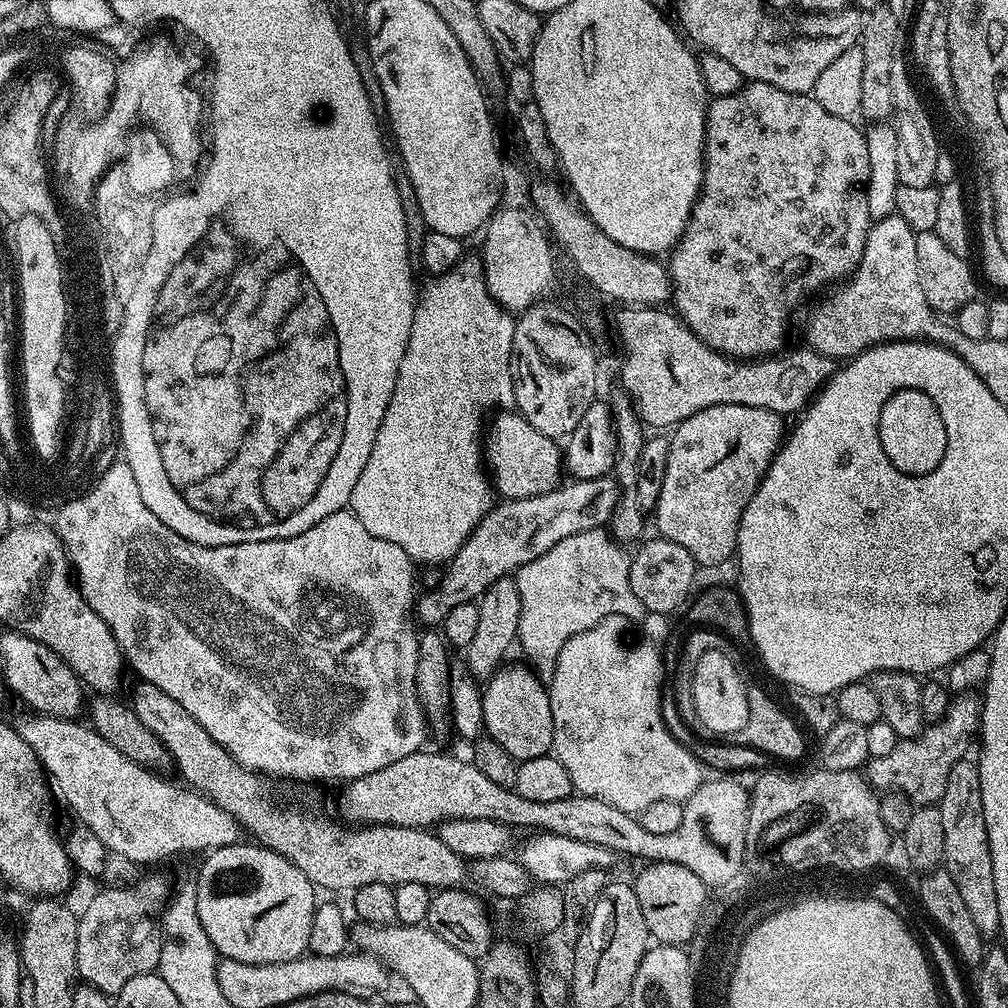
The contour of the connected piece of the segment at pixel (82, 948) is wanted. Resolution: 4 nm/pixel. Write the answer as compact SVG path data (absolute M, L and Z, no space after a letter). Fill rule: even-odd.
M152 870L129 888L104 888L88 900L84 913L76 921L78 930L78 954L76 970L79 979L110 997L138 974L156 972L164 945L162 924L158 917L170 899L168 880L162 873Z

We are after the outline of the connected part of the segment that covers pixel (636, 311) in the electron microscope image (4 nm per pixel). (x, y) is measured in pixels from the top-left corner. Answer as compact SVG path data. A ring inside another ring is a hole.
M624 306L620 310L616 316L616 336L620 339L621 350L624 351L624 361L620 364L618 384L632 399L632 405L636 407L642 424L652 430L671 429L686 418L698 414L698 410L706 410L707 407L719 404L761 407L762 410L781 414L796 411L799 413L836 373L838 367L833 357L823 356L807 346L801 346L797 352L785 351L779 358L747 360L725 356L723 352L716 352L710 346L706 346L706 342L699 340L679 316L671 311L663 312L663 307Z

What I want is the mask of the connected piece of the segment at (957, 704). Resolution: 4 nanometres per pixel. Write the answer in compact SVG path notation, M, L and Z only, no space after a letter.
M961 692L953 695L949 702L949 708L945 716L921 730L917 736L909 740L897 739L894 750L890 754L885 754L882 758L871 758L866 765L866 779L873 788L881 793L901 792L907 800L911 800L916 806L936 806L939 805L942 794L946 794L946 778L950 778L950 770L959 760L965 759L969 755L968 747L973 747L980 731L980 709L982 700L976 692Z

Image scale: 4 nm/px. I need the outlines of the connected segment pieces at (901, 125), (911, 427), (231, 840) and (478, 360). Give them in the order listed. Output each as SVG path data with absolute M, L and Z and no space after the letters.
M897 58L890 66L890 94L894 98L890 123L898 138L898 178L906 186L930 187L937 183L936 167L940 164L940 140L932 125L932 116L926 105L920 101L912 80L908 77L908 64L904 58Z
M898 390L880 411L878 438L886 458L907 476L921 476L938 466L946 454L946 426L942 414L925 392Z
M43 714L27 715L14 720L16 733L28 743L50 780L52 775L61 798L80 819L77 821L98 834L113 857L156 866L159 860L183 852L207 854L214 848L241 843L240 823L226 810L191 787L180 782L171 784L163 775L130 762L126 754L118 754L87 723Z
M465 255L452 271L435 277L431 283L419 293L394 394L350 501L350 511L374 538L386 538L386 542L402 546L420 566L440 566L454 559L478 522L494 507L494 489L486 471L482 441L490 414L511 409L514 404L512 343L516 320L490 294L484 281L483 259Z

